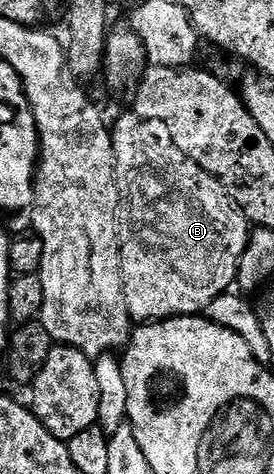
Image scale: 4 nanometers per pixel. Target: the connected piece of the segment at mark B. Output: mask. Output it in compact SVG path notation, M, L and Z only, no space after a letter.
M127 111L127 114L120 119L111 129L111 138L115 148L115 162L117 163L117 175L119 176L119 191L121 194L121 205L125 210L125 229L131 232L131 237L135 241L126 242L123 245L123 286L125 287L125 303L131 316L132 322L150 323L153 321L168 321L170 317L194 317L202 314L217 299L217 295L228 292L236 284L239 276L239 264L241 255L247 246L249 236L249 222L244 213L235 206L231 196L225 191L225 187L209 171L205 171L177 143L173 143L173 135L169 127L160 121L144 121L133 111Z

